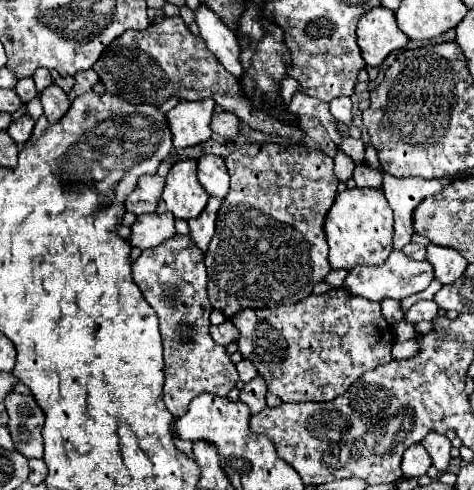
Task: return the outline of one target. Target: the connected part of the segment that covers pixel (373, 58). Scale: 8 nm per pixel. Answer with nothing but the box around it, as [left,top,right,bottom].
[357,6,409,66]

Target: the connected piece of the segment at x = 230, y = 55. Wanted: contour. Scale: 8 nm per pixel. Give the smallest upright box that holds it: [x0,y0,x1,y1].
[195,6,245,82]

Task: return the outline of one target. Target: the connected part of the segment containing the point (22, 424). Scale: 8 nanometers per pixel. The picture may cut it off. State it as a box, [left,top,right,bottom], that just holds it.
[5,392,45,458]

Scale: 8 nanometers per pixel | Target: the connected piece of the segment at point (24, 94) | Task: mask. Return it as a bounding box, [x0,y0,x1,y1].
[15,78,37,102]

